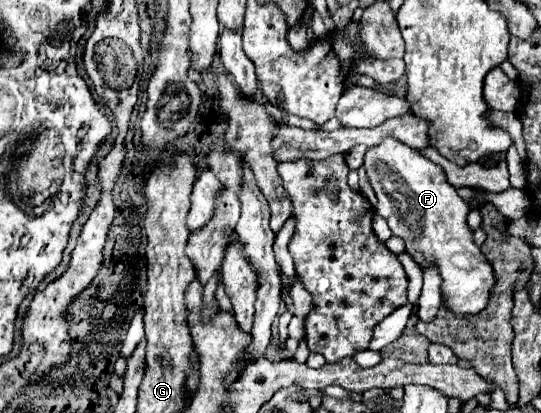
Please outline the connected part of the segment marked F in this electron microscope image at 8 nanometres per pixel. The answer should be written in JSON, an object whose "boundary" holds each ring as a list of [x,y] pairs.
{"boundary":[[[386,136],[384,142],[366,150],[364,168],[378,196],[376,212],[388,222],[392,234],[406,242],[406,252],[420,264],[436,262],[442,274],[442,296],[454,314],[478,314],[488,304],[490,288],[494,286],[492,266],[472,240],[466,226],[470,212],[468,204],[456,194],[456,188],[446,180],[442,166],[428,160],[420,150],[400,144]]]}

